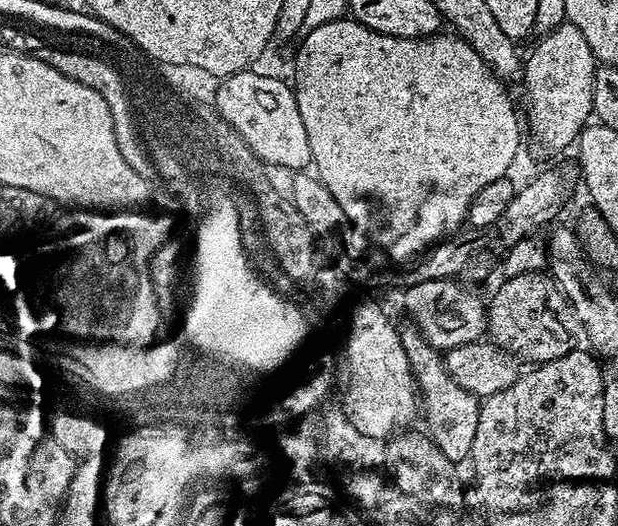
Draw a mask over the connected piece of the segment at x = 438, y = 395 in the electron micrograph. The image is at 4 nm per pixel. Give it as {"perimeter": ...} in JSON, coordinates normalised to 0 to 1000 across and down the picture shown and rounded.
{"perimeter":[[[660,616],[647,627],[650,662],[657,662],[657,684],[667,694],[667,713],[673,717],[675,743],[683,751],[683,795],[693,800],[691,823],[735,880],[749,880],[764,861],[767,829],[773,821],[773,791],[778,759],[770,757],[754,738],[735,730],[728,707],[718,696],[714,667],[699,660],[672,618]]]}

